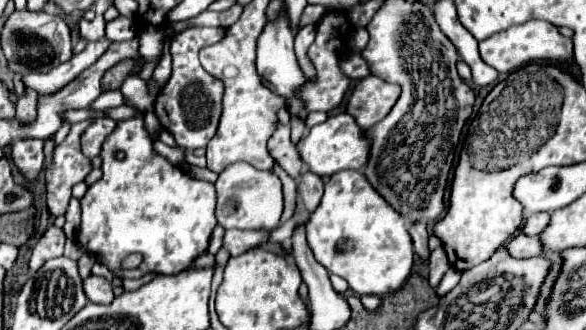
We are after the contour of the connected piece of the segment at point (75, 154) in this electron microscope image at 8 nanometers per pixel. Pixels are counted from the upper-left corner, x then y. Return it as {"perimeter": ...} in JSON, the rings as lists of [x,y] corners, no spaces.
{"perimeter":[[[91,119],[71,126],[67,138],[53,150],[53,166],[47,166],[47,208],[53,216],[65,214],[71,186],[83,182],[91,172],[91,162],[81,154],[79,136]]]}

